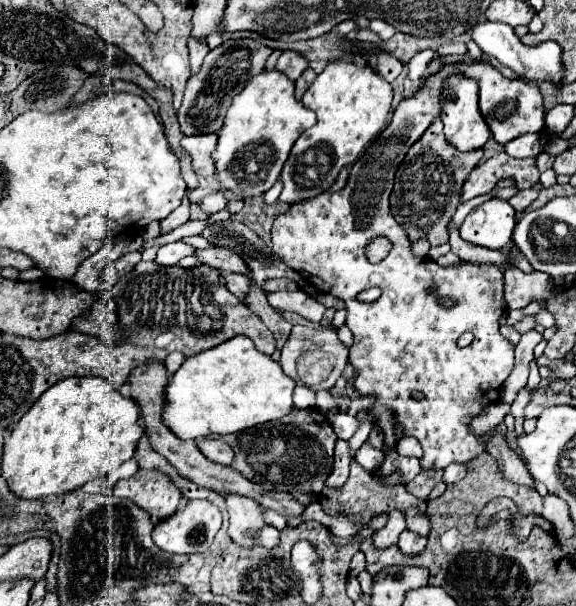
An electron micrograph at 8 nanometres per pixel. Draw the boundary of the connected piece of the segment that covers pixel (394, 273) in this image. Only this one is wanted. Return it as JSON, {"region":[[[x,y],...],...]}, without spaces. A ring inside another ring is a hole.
{"region":[[[459,60],[449,66],[443,66],[439,72],[427,76],[419,90],[415,90],[409,98],[403,98],[399,106],[393,112],[391,124],[375,138],[365,154],[353,164],[349,180],[341,192],[325,192],[319,198],[313,198],[309,202],[293,204],[289,212],[281,214],[273,228],[273,252],[279,254],[279,258],[299,272],[303,278],[307,278],[313,286],[317,286],[319,292],[333,294],[345,302],[347,318],[345,324],[353,332],[353,346],[349,354],[349,362],[357,368],[357,378],[353,382],[353,388],[361,394],[373,394],[375,404],[381,404],[393,414],[393,430],[401,428],[401,436],[413,436],[417,434],[417,440],[423,448],[421,468],[423,470],[441,470],[449,464],[457,462],[469,462],[471,458],[485,452],[487,436],[475,436],[471,432],[469,422],[483,414],[485,408],[499,400],[499,388],[507,380],[507,376],[513,370],[513,344],[507,342],[499,334],[499,318],[507,310],[507,304],[503,300],[503,268],[499,266],[475,266],[475,262],[461,262],[457,266],[439,266],[431,258],[421,258],[411,252],[411,242],[405,234],[405,230],[395,222],[389,210],[389,194],[393,190],[393,178],[407,156],[409,146],[413,146],[431,126],[435,118],[441,114],[441,90],[451,74],[467,74],[469,78],[475,78],[479,82],[479,112],[483,114],[483,120],[487,122],[491,136],[499,144],[507,144],[509,140],[529,134],[529,132],[541,132],[543,130],[543,98],[539,88],[523,82],[523,80],[507,80],[501,76],[497,68],[489,64],[489,60]],[[385,236],[391,240],[393,248],[389,250],[387,258],[383,258],[379,264],[371,264],[365,256],[365,246],[377,238]],[[431,284],[437,284],[437,296],[449,298],[455,302],[453,308],[441,308],[437,302],[437,296],[429,294],[427,288]],[[367,288],[381,288],[381,298],[365,304],[355,300],[359,292]],[[463,332],[473,332],[475,342],[467,348],[457,346],[457,338]],[[413,392],[423,392],[425,400],[411,400]]]}

